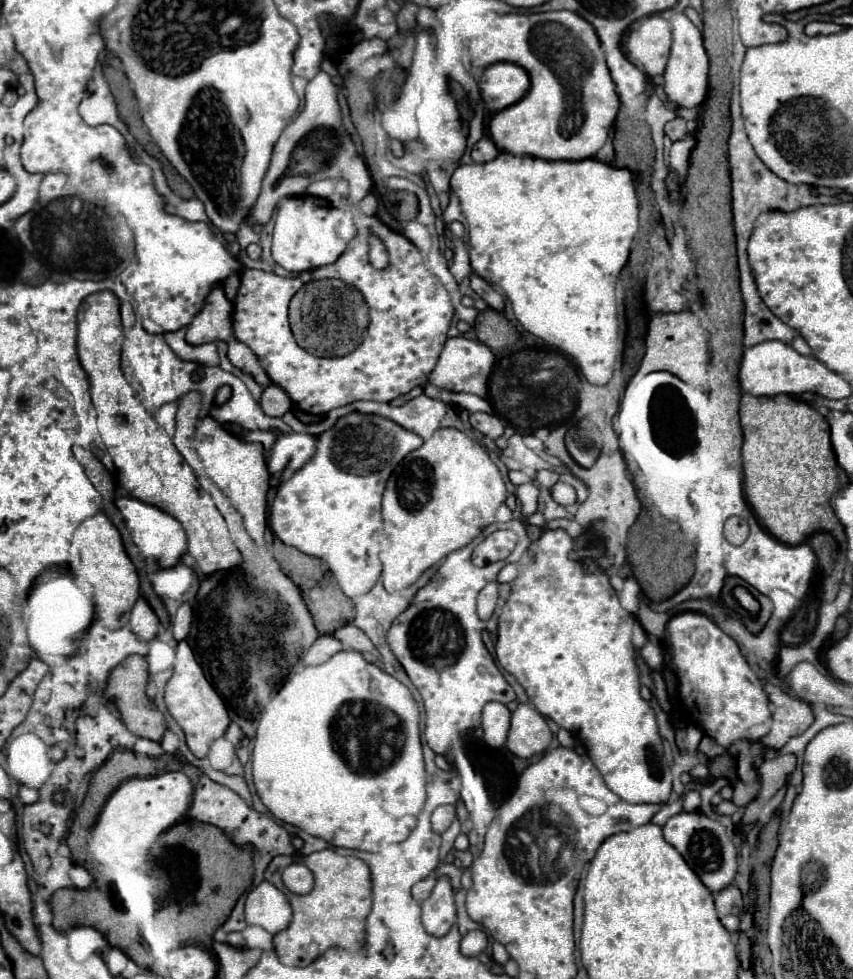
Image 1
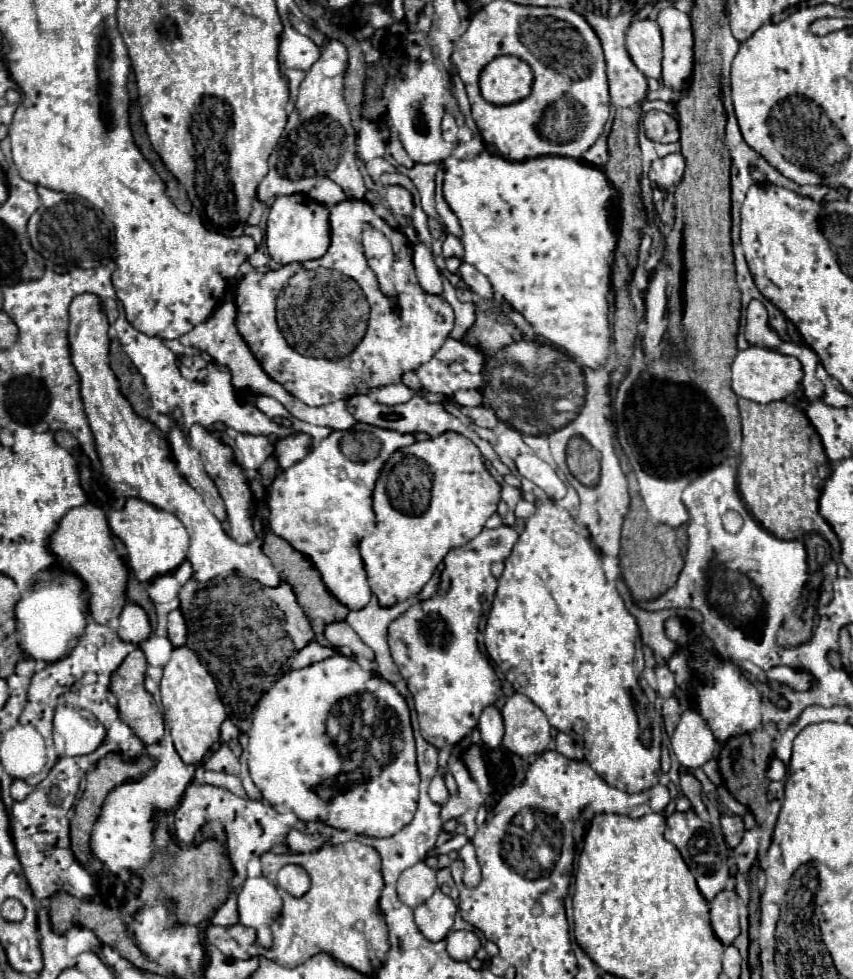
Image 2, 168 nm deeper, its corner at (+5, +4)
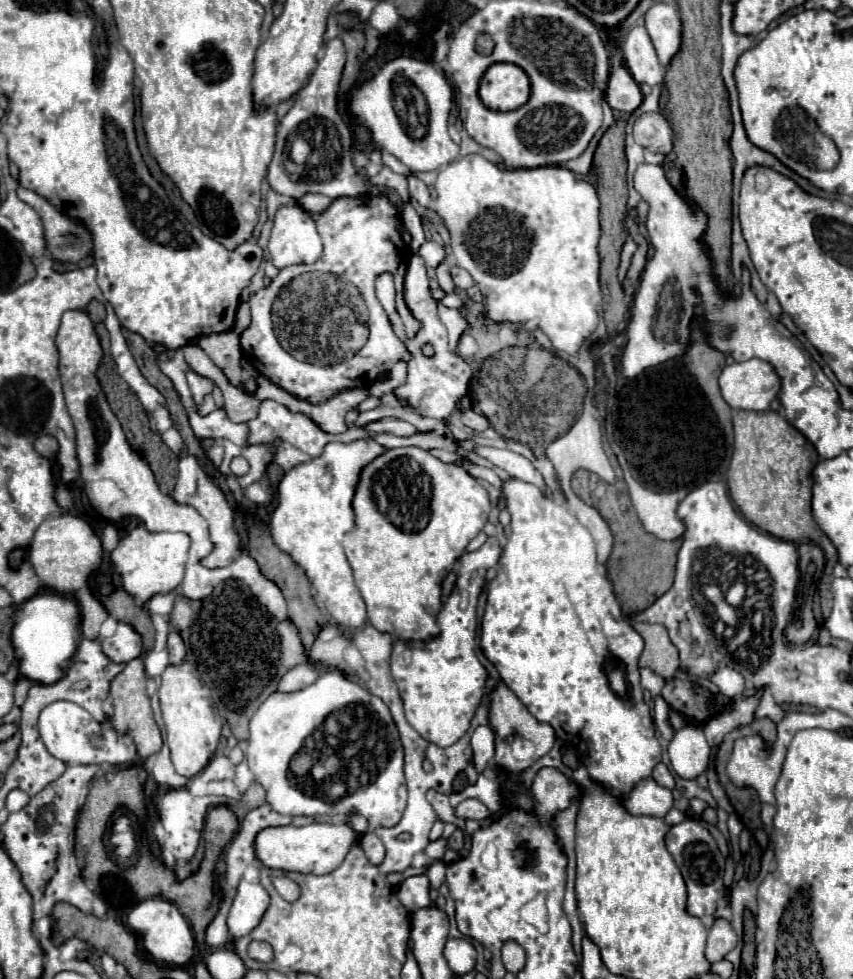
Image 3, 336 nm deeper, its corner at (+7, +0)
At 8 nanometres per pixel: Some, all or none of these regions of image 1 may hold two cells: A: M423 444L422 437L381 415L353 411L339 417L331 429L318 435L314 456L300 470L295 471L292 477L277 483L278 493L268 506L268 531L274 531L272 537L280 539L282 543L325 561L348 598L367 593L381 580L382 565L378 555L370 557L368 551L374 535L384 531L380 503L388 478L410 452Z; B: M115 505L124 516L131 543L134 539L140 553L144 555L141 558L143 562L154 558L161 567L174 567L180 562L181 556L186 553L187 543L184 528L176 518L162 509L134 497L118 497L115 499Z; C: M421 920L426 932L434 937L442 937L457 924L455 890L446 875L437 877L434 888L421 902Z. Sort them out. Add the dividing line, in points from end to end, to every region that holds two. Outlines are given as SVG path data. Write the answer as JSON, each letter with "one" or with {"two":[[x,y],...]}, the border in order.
{"A":"one","B":"one","C":"one"}

